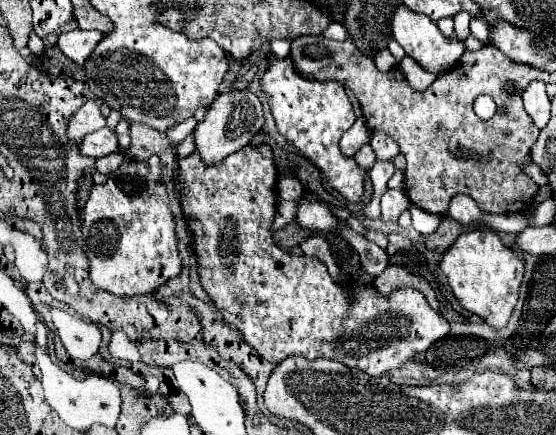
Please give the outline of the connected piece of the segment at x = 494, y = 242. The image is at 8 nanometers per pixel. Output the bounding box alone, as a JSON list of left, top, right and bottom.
[440,233,524,329]

